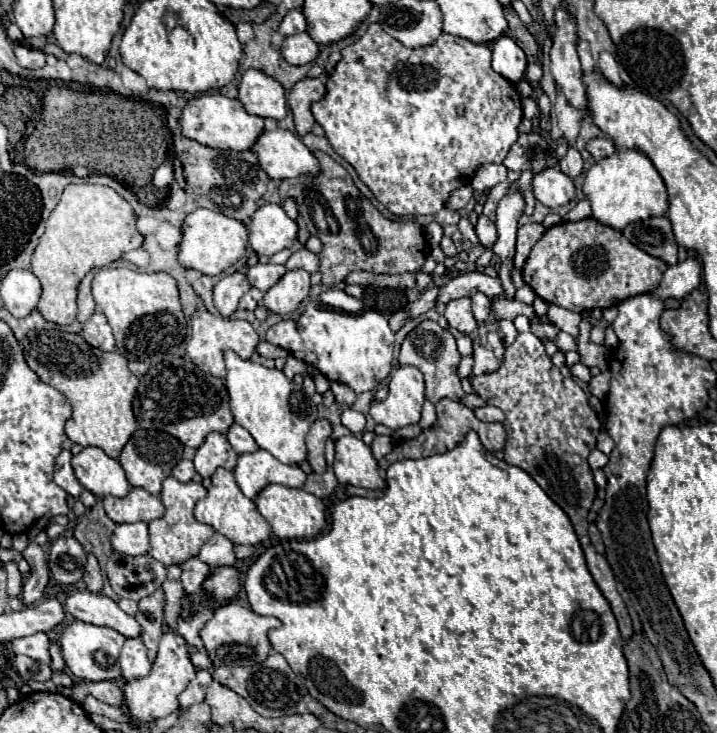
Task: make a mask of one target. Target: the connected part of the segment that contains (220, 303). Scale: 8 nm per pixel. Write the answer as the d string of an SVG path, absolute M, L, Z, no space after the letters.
M234 271L230 275L224 275L216 287L214 287L214 305L216 309L228 317L236 311L240 297L250 289L250 283L246 279L246 275L242 275L240 271Z

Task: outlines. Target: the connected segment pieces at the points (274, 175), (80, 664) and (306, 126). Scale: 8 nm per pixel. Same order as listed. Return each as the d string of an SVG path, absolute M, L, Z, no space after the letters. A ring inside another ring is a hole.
M286 129L264 131L252 151L270 179L298 177L300 173L318 173L320 165L302 139Z
M72 621L62 631L60 649L66 661L66 667L72 671L74 677L86 679L86 681L106 681L106 679L116 681L122 675L120 665L118 665L118 655L124 641L126 637L110 627L98 627L98 625L88 625L82 621ZM96 651L102 651L102 653L96 653Z
M320 75L320 77L314 77L314 79L304 77L288 93L288 105L294 113L294 125L296 125L296 131L298 131L300 137L304 137L314 125L314 117L310 113L310 103L324 97L326 79L328 79L326 75Z

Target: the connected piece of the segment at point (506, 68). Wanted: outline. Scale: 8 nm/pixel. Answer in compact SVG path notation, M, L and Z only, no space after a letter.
M502 35L494 41L492 49L492 69L506 77L512 83L522 81L526 71L526 55L524 51L514 43L512 37Z

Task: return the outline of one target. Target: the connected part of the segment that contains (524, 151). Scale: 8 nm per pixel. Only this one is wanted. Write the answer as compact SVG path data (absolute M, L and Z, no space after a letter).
M520 133L504 159L504 167L512 171L542 171L546 167L554 167L558 163L554 149L556 145L550 139L540 137L540 133Z

